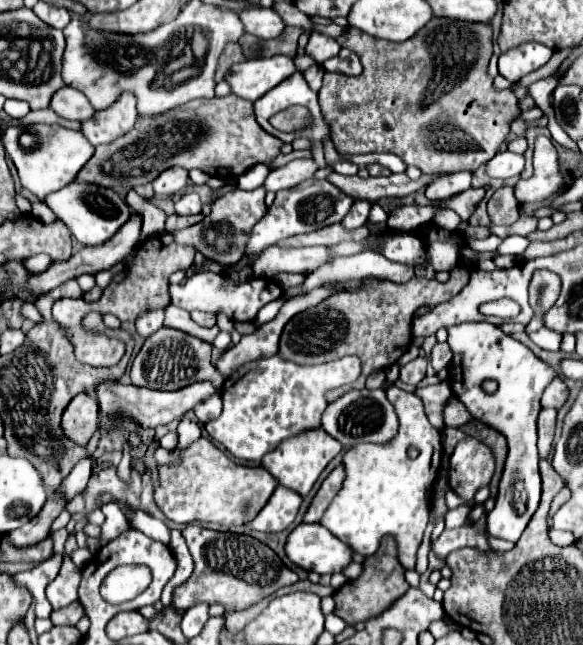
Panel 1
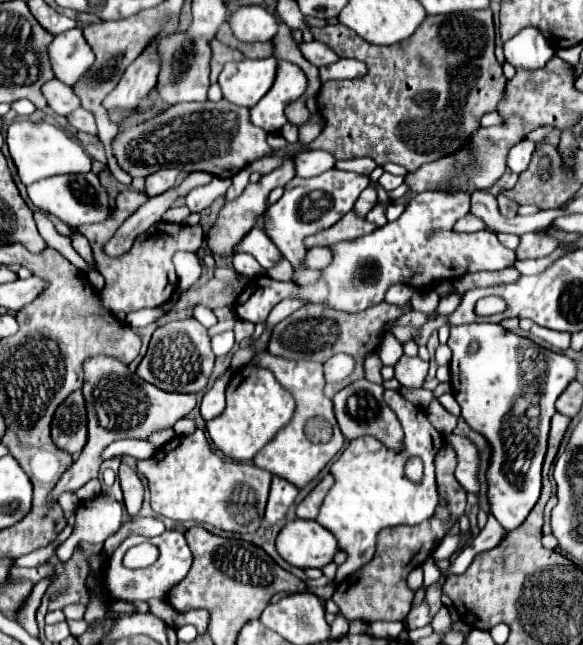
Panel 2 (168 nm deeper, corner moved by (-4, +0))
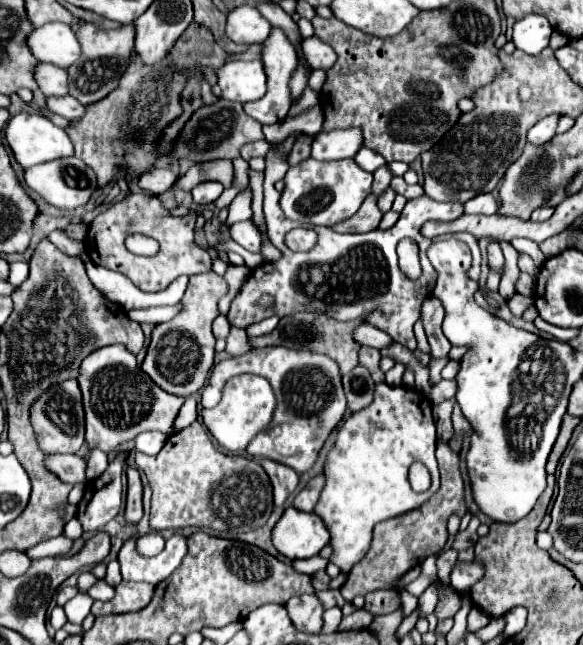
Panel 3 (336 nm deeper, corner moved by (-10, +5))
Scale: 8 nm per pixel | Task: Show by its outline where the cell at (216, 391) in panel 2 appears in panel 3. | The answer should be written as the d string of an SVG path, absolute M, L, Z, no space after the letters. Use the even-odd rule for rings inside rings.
M268 346L256 348L248 354L228 358L218 362L206 386L202 388L201 404L204 408L212 408L220 402L224 382L236 374L258 374L266 378L276 396L276 410L272 420L262 436L254 436L246 446L246 452L254 458L270 458L280 464L294 468L298 474L312 468L318 458L320 448L324 446L328 434L342 420L346 410L346 396L342 390L342 376L332 358L308 350L288 350L284 346Z

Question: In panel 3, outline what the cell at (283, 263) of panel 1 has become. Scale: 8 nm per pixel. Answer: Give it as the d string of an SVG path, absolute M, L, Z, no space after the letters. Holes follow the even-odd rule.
M252 220L234 222L230 226L230 236L232 236L234 242L238 242L248 252L258 252L260 250L260 234L258 234L258 228L254 226Z

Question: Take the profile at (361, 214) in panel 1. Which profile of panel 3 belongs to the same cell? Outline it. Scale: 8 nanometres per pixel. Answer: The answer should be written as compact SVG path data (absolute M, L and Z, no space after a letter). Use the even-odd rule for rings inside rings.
M384 164L380 166L376 172L374 172L374 184L372 184L372 194L380 196L388 186L390 186L390 180L394 178L394 174L390 172L390 168Z

